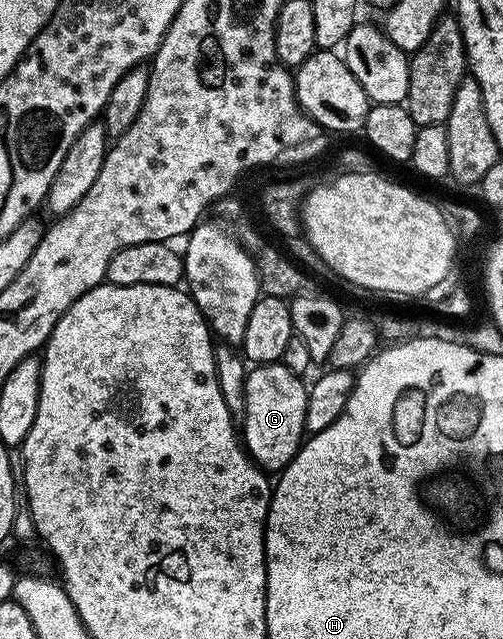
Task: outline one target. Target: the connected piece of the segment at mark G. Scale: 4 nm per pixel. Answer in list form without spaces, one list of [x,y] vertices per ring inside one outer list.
[[[281,363],[255,365],[245,383],[245,415],[241,441],[260,470],[281,471],[294,459],[305,440],[305,407],[308,386],[300,374]]]

